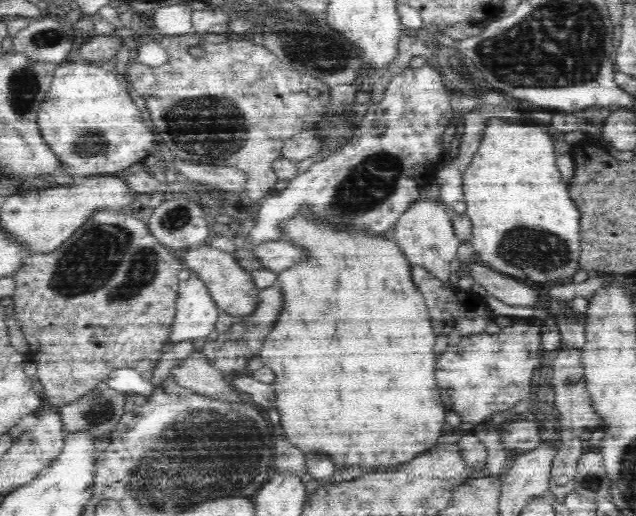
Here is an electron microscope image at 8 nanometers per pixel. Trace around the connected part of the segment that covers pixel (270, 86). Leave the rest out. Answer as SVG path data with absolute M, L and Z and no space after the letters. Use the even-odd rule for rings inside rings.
M200 34L192 35L159 35L153 41L158 43L164 51L166 51L166 62L160 64L160 66L148 66L143 64L143 62L138 61L132 65L127 66L128 80L130 80L129 88L132 90L133 94L139 100L142 106L148 108L148 114L152 118L152 124L158 132L157 138L160 138L160 142L168 144L166 148L170 153L176 154L176 156L182 156L184 160L195 160L196 162L201 162L202 164L226 164L230 167L235 167L240 170L242 176L244 176L244 184L241 185L241 189L248 194L250 200L254 201L255 204L260 204L260 201L264 199L270 192L279 187L279 179L277 174L272 171L270 162L274 158L280 157L280 144L284 142L284 138L288 138L298 132L302 132L306 129L314 129L314 126L320 122L321 114L325 110L325 106L329 104L330 95L329 89L320 80L313 79L312 77L304 76L284 64L280 58L274 56L268 49L264 48L257 40L232 40L228 39L226 42L219 44L208 43L203 41ZM192 46L194 48L200 48L204 50L204 56L194 56L192 54Z

